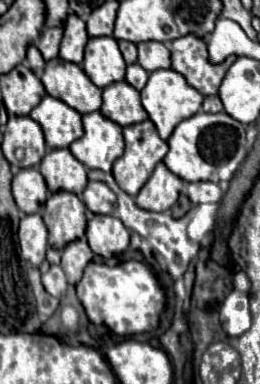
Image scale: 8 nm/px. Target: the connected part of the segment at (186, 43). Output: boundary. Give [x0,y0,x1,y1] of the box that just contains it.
[169,36,237,96]

